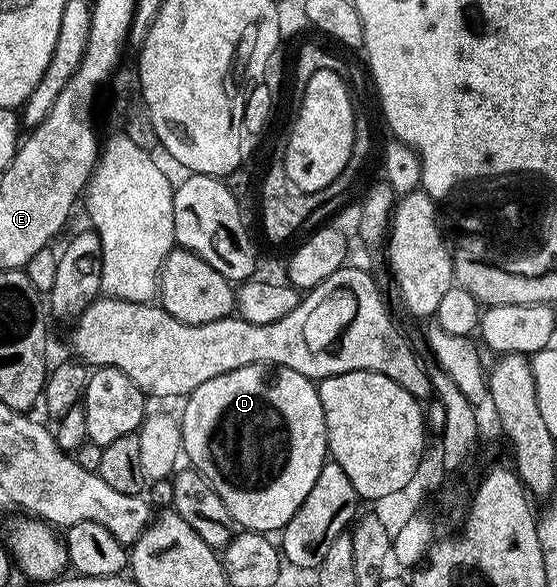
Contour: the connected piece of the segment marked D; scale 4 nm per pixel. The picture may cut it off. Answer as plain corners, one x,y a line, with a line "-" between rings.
248,365
207,379
184,398
183,405
185,410
179,413
179,420
184,456
215,487
234,522
251,533
273,535
284,529
291,515
303,507
311,487
315,487
329,451
323,403
319,403
316,384
282,365

